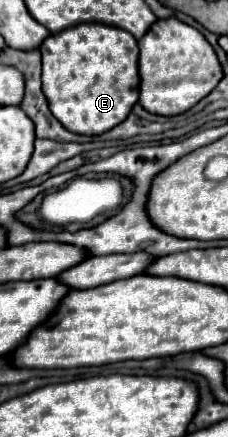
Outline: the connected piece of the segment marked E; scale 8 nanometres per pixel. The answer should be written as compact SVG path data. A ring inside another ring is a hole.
M79 24L51 34L41 44L43 94L53 116L71 132L97 136L121 124L139 98L137 40L107 24Z

